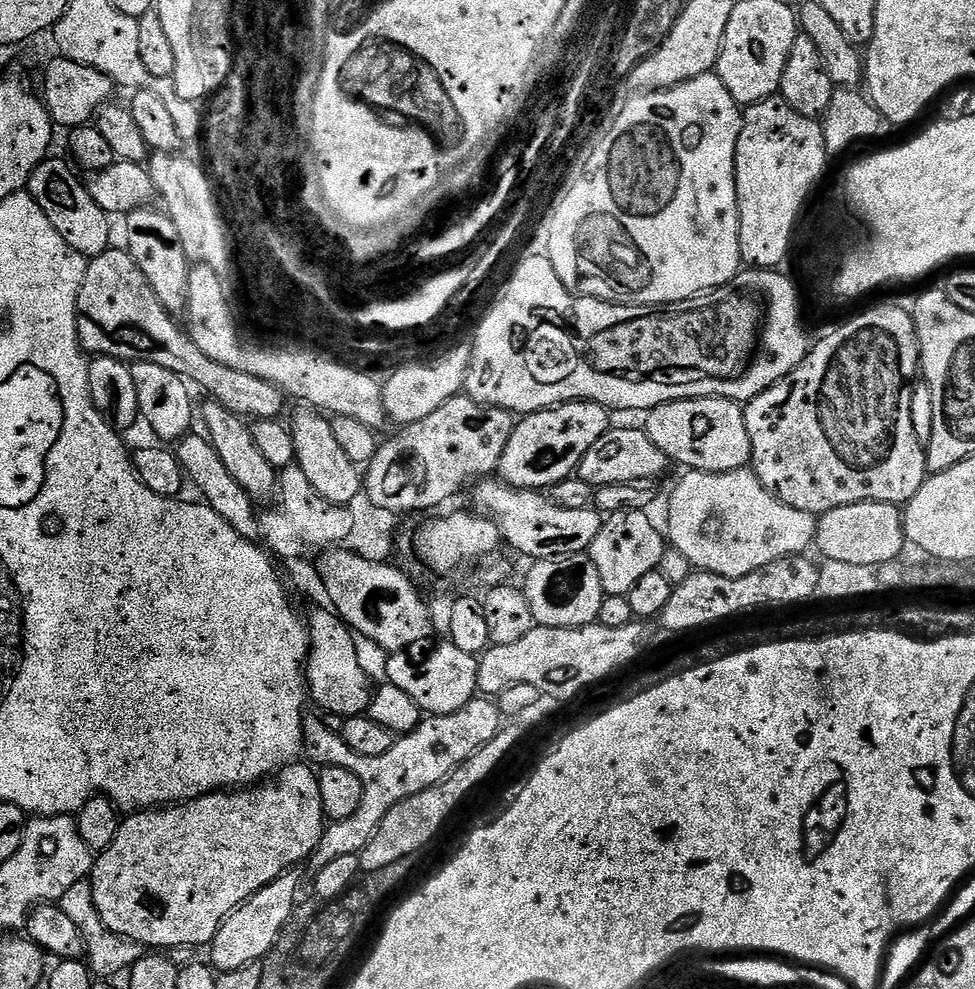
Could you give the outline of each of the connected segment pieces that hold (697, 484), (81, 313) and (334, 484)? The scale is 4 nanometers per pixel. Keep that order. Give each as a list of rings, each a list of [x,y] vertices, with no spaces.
[[[755,471],[683,473],[668,500],[666,536],[671,547],[687,558],[693,569],[742,578],[770,562],[807,553],[816,538],[817,517],[786,506],[762,486]]]
[[[110,246],[87,261],[84,281],[78,290],[76,329],[85,353],[93,357],[112,356],[125,362],[166,366],[166,370],[209,392],[215,403],[226,406],[226,410],[237,416],[277,419],[286,403],[284,393],[270,382],[254,378],[254,374],[242,374],[230,366],[222,366],[222,362],[206,358],[206,354],[194,346],[189,333],[176,325],[177,317],[167,312],[158,300],[158,294],[150,290],[150,282],[146,282],[146,274],[138,270],[138,262],[134,262],[123,247],[116,247]]]
[[[304,411],[308,412],[300,412],[290,420],[290,431],[296,451],[295,463],[306,474],[306,478],[310,478],[310,486],[314,486],[314,490],[318,490],[318,494],[322,494],[326,502],[351,505],[351,500],[362,492],[361,469],[354,462],[350,462],[342,446],[338,446],[331,423],[315,411]]]

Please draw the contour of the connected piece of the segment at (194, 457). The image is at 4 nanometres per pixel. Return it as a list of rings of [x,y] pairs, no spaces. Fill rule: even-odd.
[[[189,434],[175,445],[174,451],[180,460],[180,465],[184,468],[187,479],[195,485],[203,503],[218,514],[222,514],[222,518],[226,518],[226,522],[230,522],[230,526],[234,526],[238,534],[242,534],[247,540],[255,541],[256,535],[260,532],[260,520],[256,517],[257,501],[253,500],[249,492],[242,490],[238,482],[234,482],[230,470],[226,470],[222,458],[218,458],[218,450],[214,450],[207,435]]]

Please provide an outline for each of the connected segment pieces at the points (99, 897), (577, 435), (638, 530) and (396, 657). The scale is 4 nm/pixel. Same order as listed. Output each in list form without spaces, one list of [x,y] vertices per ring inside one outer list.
[[[297,762],[280,769],[271,778],[255,786],[244,786],[239,790],[211,792],[197,800],[185,800],[183,804],[161,806],[155,810],[125,815],[120,821],[120,829],[114,842],[110,842],[108,849],[95,857],[92,866],[90,881],[93,888],[93,904],[97,908],[102,922],[114,934],[124,936],[125,939],[132,940],[133,943],[148,950],[171,950],[183,945],[199,949],[202,944],[211,945],[222,922],[232,911],[245,904],[258,890],[270,886],[270,882],[274,882],[279,876],[300,866],[296,864],[302,863],[303,860],[305,863],[311,857],[312,851],[319,846],[322,834],[326,831],[326,817],[322,806],[320,778],[315,771],[311,772],[311,770],[313,771],[307,763]]]
[[[573,400],[571,404],[557,404],[554,408],[527,413],[512,431],[510,442],[502,454],[499,479],[512,488],[555,488],[579,469],[582,458],[586,458],[586,450],[608,432],[608,416],[609,409],[593,400]]]
[[[614,512],[605,519],[598,538],[588,547],[587,556],[594,562],[594,570],[598,570],[598,578],[602,578],[605,596],[627,596],[638,578],[657,571],[663,562],[666,551],[666,536],[656,529],[654,521],[643,512]]]
[[[443,642],[437,648],[432,648],[429,650],[425,656],[412,656],[416,654],[409,654],[408,652],[394,652],[388,657],[388,675],[387,683],[398,686],[398,690],[403,690],[406,694],[410,694],[410,698],[414,698],[414,702],[418,702],[421,713],[427,714],[428,716],[449,716],[454,714],[458,710],[462,710],[470,703],[471,700],[477,699],[478,696],[478,666],[480,665],[479,659],[477,657],[466,654],[466,650],[458,650],[458,646],[454,646],[451,642]]]

